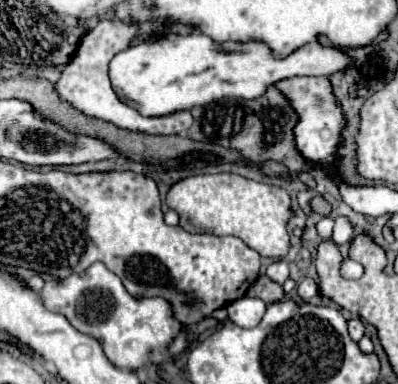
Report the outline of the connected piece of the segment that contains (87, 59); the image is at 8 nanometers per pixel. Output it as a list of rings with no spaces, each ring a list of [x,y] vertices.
[[[120,18],[100,20],[80,40],[76,54],[72,56],[72,62],[68,62],[64,66],[62,78],[56,82],[56,90],[58,90],[60,98],[72,102],[78,110],[84,110],[84,114],[108,120],[120,128],[146,132],[146,134],[184,134],[192,126],[190,110],[178,110],[178,112],[172,112],[166,116],[142,116],[134,106],[120,100],[110,84],[110,76],[108,76],[110,60],[118,52],[124,52],[130,48],[130,42],[138,36],[138,30],[140,30],[140,26],[136,20],[132,20],[132,22],[124,22]]]

